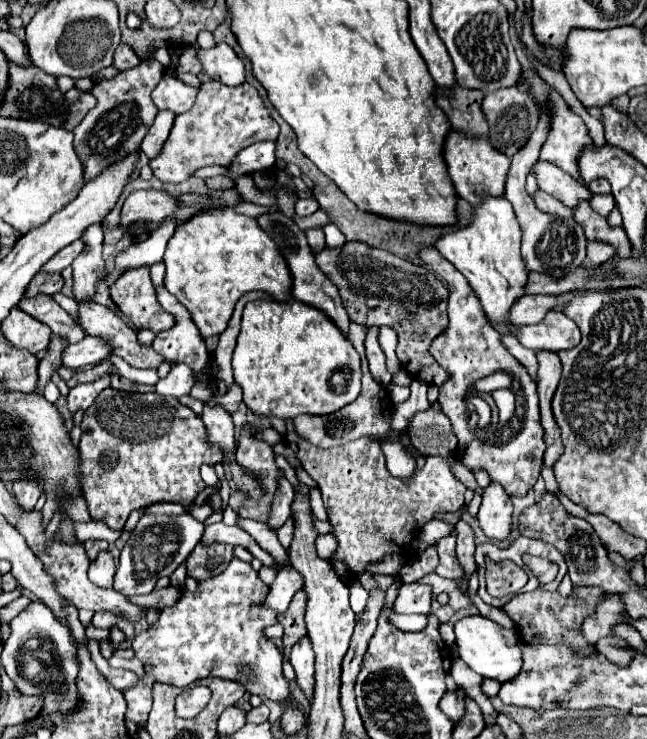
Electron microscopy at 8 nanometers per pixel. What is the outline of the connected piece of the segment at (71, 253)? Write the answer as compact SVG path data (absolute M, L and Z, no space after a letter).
M75 240L71 242L69 246L65 246L63 250L59 250L43 268L41 272L63 272L71 262L73 258L83 250L83 240Z

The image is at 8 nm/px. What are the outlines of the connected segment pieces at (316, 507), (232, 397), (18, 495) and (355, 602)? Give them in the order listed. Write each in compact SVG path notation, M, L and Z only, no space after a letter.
M311 490L311 508L313 508L313 514L315 514L321 522L329 522L327 512L325 512L325 506L323 506L323 500L321 500L321 492L319 492L319 490Z
M233 384L233 386L227 390L227 394L223 394L223 396L213 396L213 402L221 404L227 412L235 412L235 410L239 408L239 404L243 402L243 400L241 400L239 384Z
M19 480L13 484L13 496L17 500L17 506L23 510L33 510L39 496L41 496L41 486L33 480Z
M351 578L351 584L349 584L349 592L351 592L351 608L355 614L359 614L363 608L365 608L365 602L367 602L367 590L363 588L363 584L359 582L359 578Z

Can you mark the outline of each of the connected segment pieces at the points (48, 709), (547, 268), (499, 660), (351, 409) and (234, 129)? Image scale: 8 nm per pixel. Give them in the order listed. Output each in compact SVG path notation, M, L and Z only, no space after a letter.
M31 602L17 618L11 620L11 636L3 646L3 668L15 686L25 694L43 696L43 720L49 720L53 714L69 716L77 712L81 700L77 690L79 658L77 644L71 636L71 630L61 624L55 614L41 602Z
M543 114L537 124L537 130L531 134L529 142L515 154L515 158L511 162L511 168L509 168L507 180L505 180L505 198L513 204L513 210L517 214L517 220L519 220L519 226L523 232L521 256L523 256L523 262L527 264L527 270L561 276L575 268L575 260L585 258L587 238L583 234L583 228L573 218L565 220L565 218L555 218L555 216L539 212L535 202L525 192L525 178L531 172L531 166L535 164L535 160L539 158L539 150L547 138L547 130L549 130L549 122L547 122L547 114Z
M467 616L455 622L455 644L459 646L459 658L479 676L507 682L521 670L521 650L517 648L519 636L515 630L507 630L485 616Z
M355 322L349 324L347 339L353 344L361 357L361 370L363 373L363 378L361 378L363 388L361 388L361 394L357 396L357 400L351 402L351 404L347 404L347 408L341 408L339 412L335 412L331 416L295 416L295 420L293 420L297 434L303 436L305 440L309 440L311 444L319 446L319 448L333 448L333 446L357 440L361 436L371 436L371 434L387 438L389 442L401 442L401 436L407 434L407 430L403 430L403 432L393 432L391 430L393 402L391 402L391 398L387 398L387 390L379 382L375 382L375 378L369 372L364 347L367 331L368 327L365 325L355 324Z
M211 80L201 84L193 108L175 118L169 138L149 166L161 182L185 182L195 170L213 164L225 166L239 150L255 142L275 140L277 134L279 124L269 116L259 92L253 86L245 82L231 88Z

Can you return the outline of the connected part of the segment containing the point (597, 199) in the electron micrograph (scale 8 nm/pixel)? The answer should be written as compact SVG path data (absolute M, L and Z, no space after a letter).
M595 194L595 196L589 200L589 204L591 204L591 208L593 208L597 214L601 214L601 216L607 216L607 214L613 210L613 206L615 206L611 194Z

